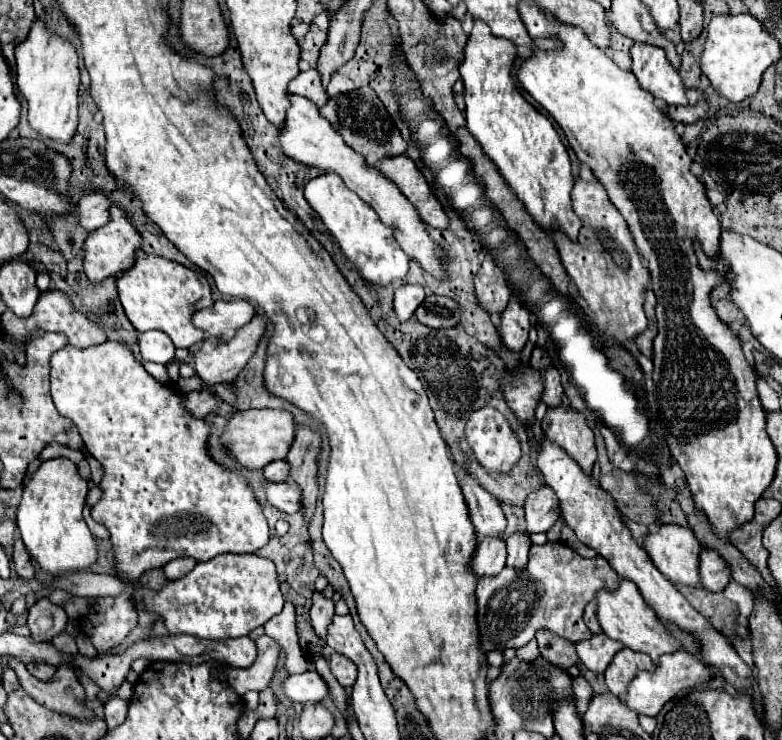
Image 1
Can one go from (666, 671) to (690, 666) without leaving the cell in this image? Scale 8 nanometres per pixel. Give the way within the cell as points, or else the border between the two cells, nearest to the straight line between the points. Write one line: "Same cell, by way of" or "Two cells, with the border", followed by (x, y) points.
Same cell, by way of (677, 660)

